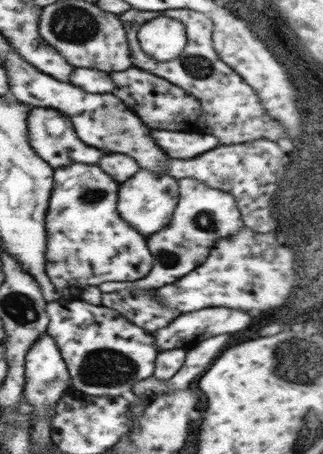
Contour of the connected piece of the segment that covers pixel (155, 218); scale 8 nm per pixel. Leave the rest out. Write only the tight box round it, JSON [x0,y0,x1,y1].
[117,169,179,237]

